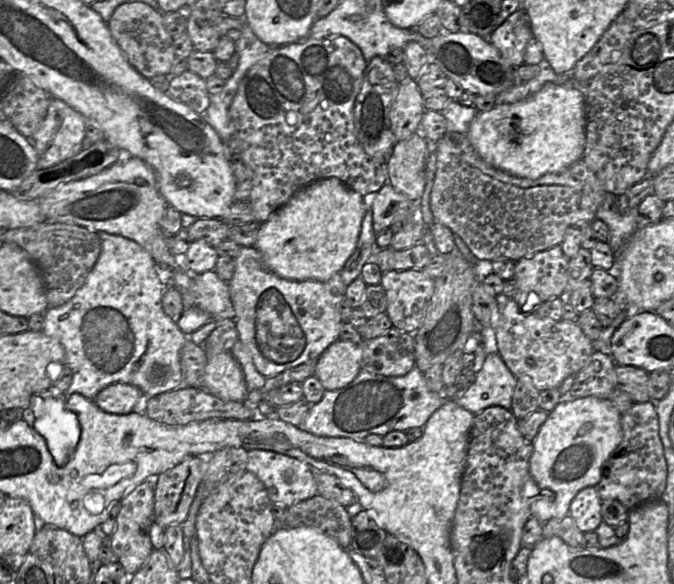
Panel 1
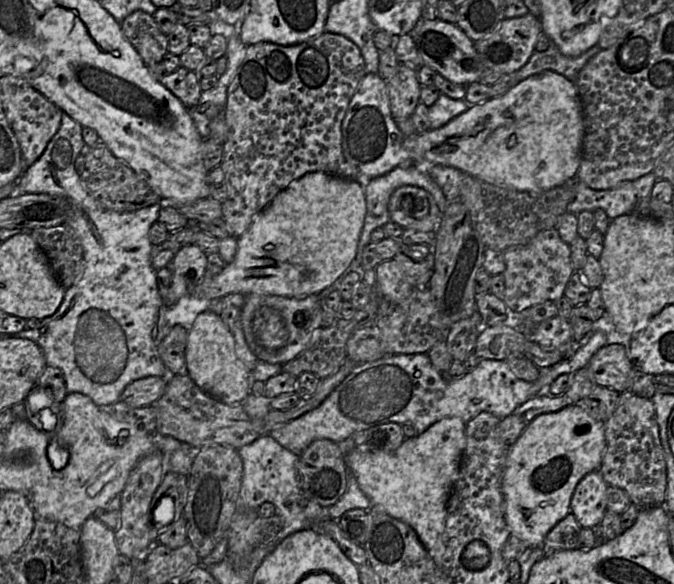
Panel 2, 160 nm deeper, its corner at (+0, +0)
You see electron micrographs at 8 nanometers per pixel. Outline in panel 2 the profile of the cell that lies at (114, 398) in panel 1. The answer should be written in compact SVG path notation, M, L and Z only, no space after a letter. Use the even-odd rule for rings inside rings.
M149 376L130 383L122 392L120 400L133 408L154 404L164 393L167 377Z

